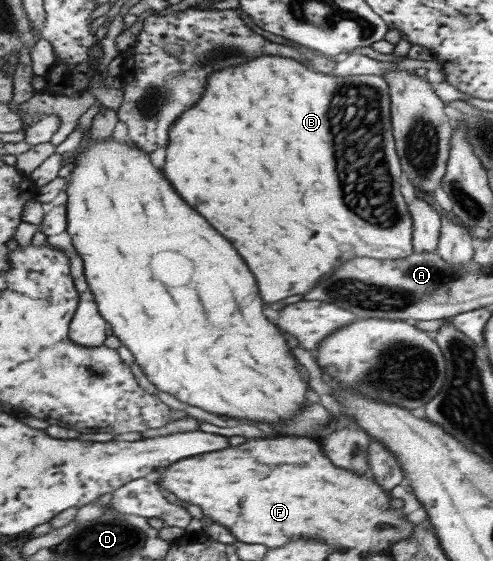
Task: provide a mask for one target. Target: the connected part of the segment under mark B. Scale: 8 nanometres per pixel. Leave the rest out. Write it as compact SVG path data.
M262 55L258 58L252 58L254 61L248 63L235 65L232 69L224 69L224 71L214 71L209 77L206 95L204 99L198 102L196 107L192 107L187 112L184 112L180 116L180 121L176 121L174 129L171 129L172 139L170 139L170 147L168 149L168 159L166 159L166 169L164 173L168 173L168 179L172 181L172 185L176 185L176 189L180 189L180 195L194 207L198 209L198 213L204 213L204 217L208 217L208 221L212 221L212 225L216 225L216 229L220 229L220 233L224 233L224 237L228 237L236 249L240 249L240 255L244 257L244 261L248 261L248 265L252 265L252 273L256 273L256 279L260 281L260 293L264 293L264 299L268 303L278 303L286 297L292 297L292 295L304 295L308 291L312 291L316 285L318 285L318 277L324 277L326 273L330 273L334 267L338 267L340 263L346 263L354 257L372 257L380 260L388 259L404 259L411 255L411 233L412 233L412 218L406 209L406 203L404 199L400 197L398 193L398 177L400 177L400 165L398 165L398 157L394 153L394 143L392 143L392 114L391 114L391 85L384 76L380 75L336 75L332 77L331 73L316 73L316 71L310 71L306 65L294 61L294 58L286 58L276 55Z

